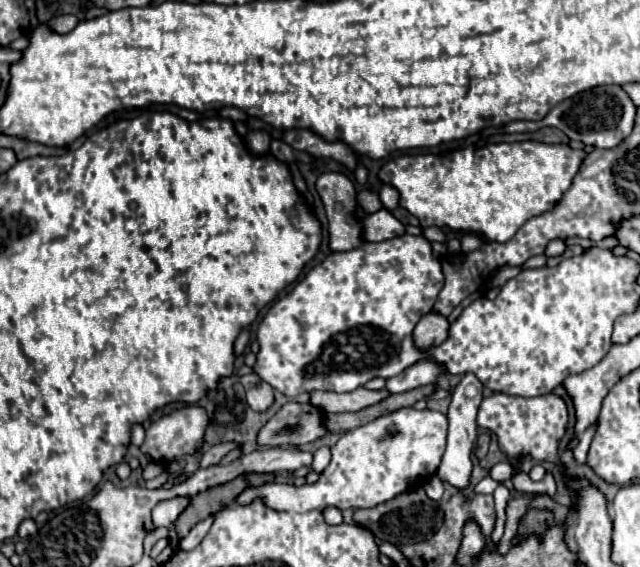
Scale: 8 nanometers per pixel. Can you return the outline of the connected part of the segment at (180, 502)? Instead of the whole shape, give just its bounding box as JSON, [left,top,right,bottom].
[152,496,190,528]

